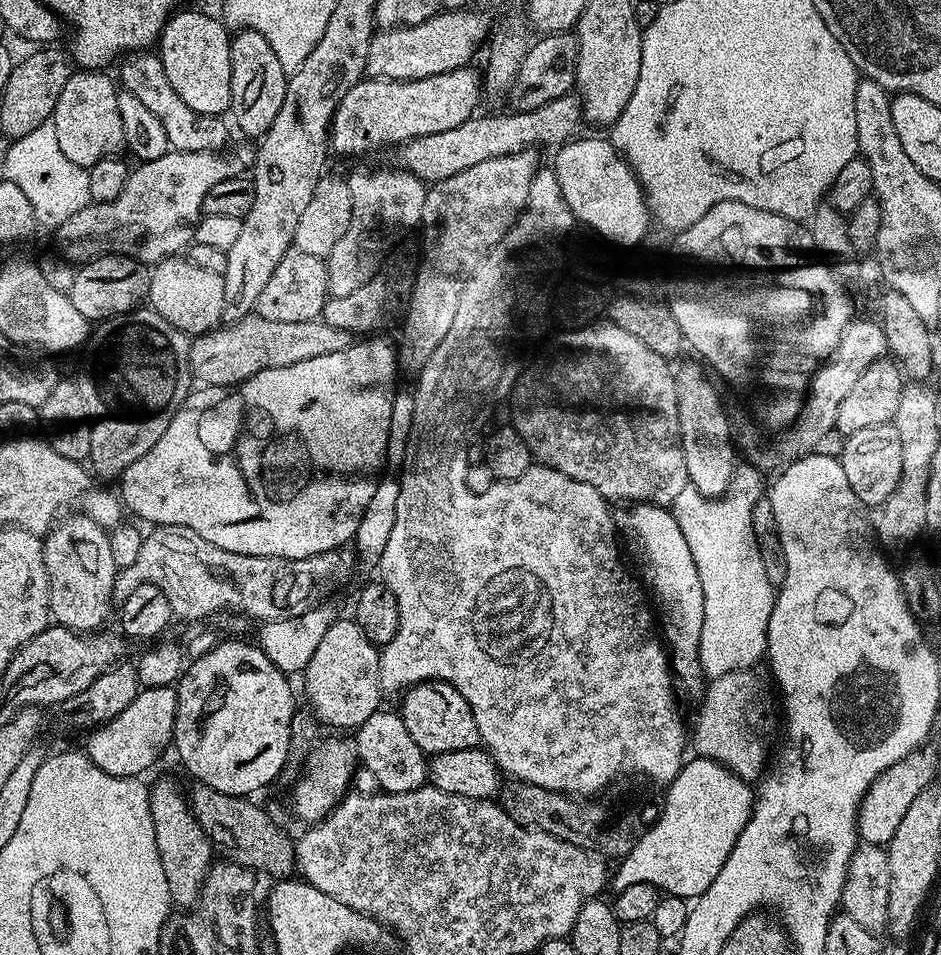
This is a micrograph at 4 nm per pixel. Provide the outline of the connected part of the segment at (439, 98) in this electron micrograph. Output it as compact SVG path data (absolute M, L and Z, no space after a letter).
M472 66L430 74L430 78L417 80L359 80L346 90L346 98L338 102L330 129L331 151L341 152L344 156L360 156L370 148L380 148L383 144L398 146L405 140L454 130L454 126L462 126L462 122L472 119L480 96L482 76Z

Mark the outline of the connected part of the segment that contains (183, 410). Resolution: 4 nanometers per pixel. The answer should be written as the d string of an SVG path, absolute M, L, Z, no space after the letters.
M380 334L373 335L371 338L364 338L361 342L354 342L346 350L338 350L334 354L318 354L318 358L306 358L306 362L294 362L294 366L278 366L274 370L262 370L258 374L254 374L254 378L246 378L246 382L234 384L231 388L210 388L207 386L197 387L189 392L184 404L174 414L174 418L170 418L170 426L166 426L166 430L162 434L162 438L158 438L158 442L154 442L154 446L150 446L150 450L146 450L146 454L142 454L142 458L138 458L138 462L130 462L130 466L126 466L126 470L118 477L118 495L127 511L132 512L136 516L141 516L144 520L149 520L149 525L159 526L169 524L170 526L186 526L190 530L194 530L194 534L202 534L202 538L206 538L206 542L214 542L214 546L222 546L222 550L230 550L234 554L250 554L251 556L277 556L278 558L286 558L287 560L297 560L298 558L310 558L314 554L326 554L327 552L335 552L343 549L347 542L355 541L356 531L358 530L358 522L362 522L362 514L366 514L366 506L370 503L370 497L373 496L376 489L376 482L381 475L382 469L385 467L386 457L388 455L388 435L390 434L390 410L392 403L398 391L396 385L396 372L398 373L398 348L395 343L392 344L388 340L383 340Z

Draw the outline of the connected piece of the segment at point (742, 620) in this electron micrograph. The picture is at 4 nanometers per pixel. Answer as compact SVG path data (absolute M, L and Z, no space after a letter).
M747 462L737 463L736 472L726 491L720 496L703 496L694 487L687 487L674 498L670 505L672 517L678 522L678 530L682 530L682 538L686 538L686 546L690 546L690 554L694 558L694 566L698 568L698 582L702 584L702 632L698 642L700 665L705 677L715 678L731 672L743 672L755 669L756 663L763 661L768 647L768 623L770 610L776 601L774 585L766 578L766 568L762 566L762 554L754 538L752 514L754 506L766 492L766 480L760 469Z

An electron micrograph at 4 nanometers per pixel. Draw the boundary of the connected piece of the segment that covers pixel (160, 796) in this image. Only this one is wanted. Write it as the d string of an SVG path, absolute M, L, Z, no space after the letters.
M160 780L156 785L151 785L148 797L150 798L150 814L154 818L154 838L158 842L158 858L162 858L162 870L166 874L166 886L172 896L172 904L177 909L188 910L199 901L200 892L204 889L204 879L208 877L208 870L214 863L214 849L212 841L204 835L202 826L192 813L188 804L185 789L180 789L172 780Z

